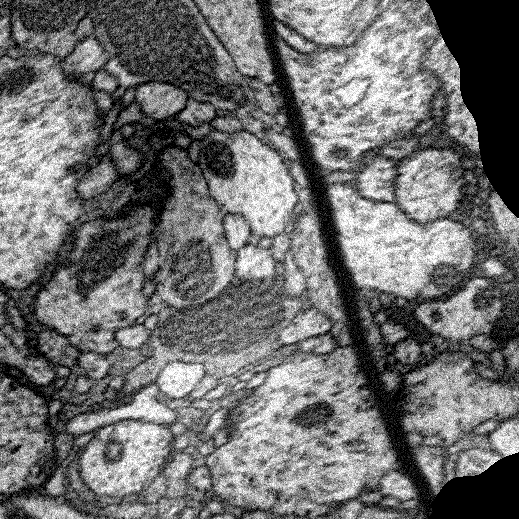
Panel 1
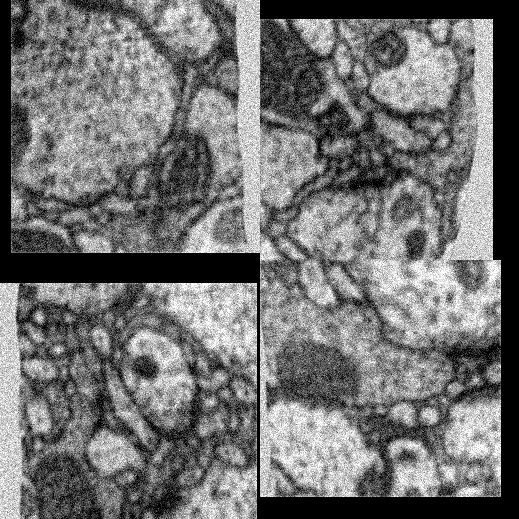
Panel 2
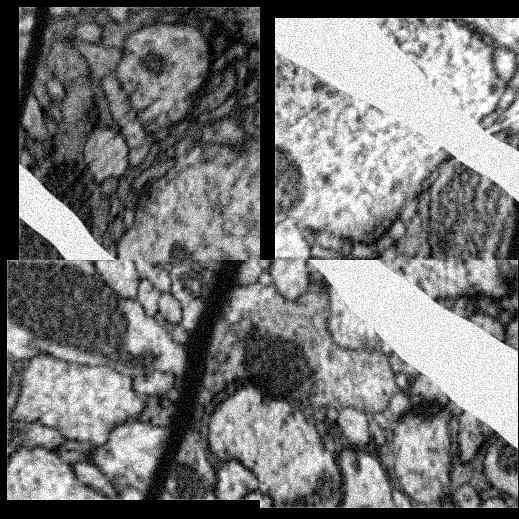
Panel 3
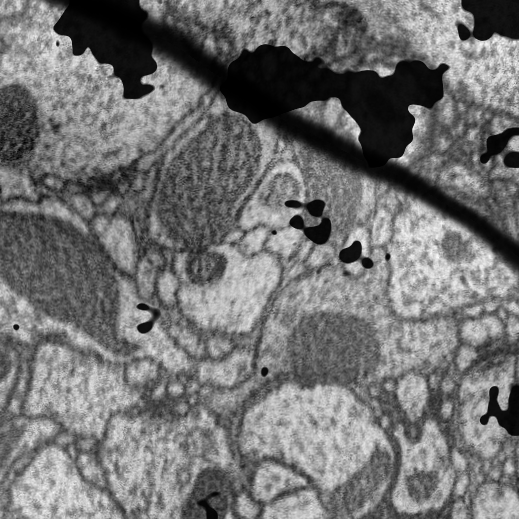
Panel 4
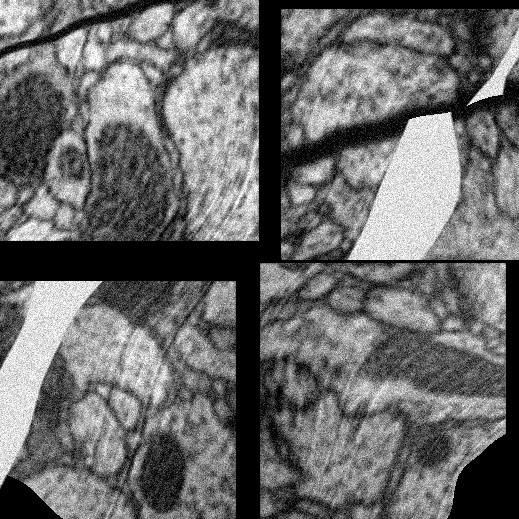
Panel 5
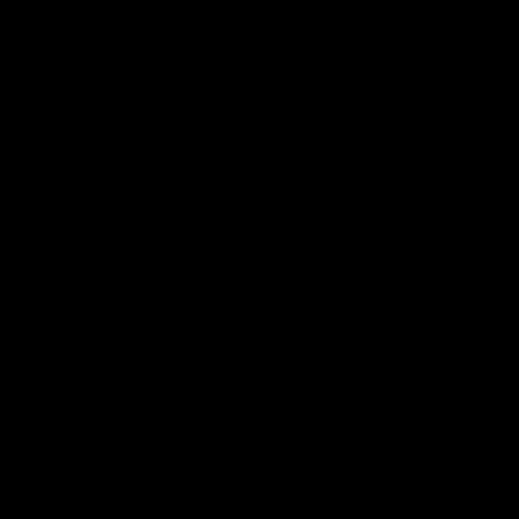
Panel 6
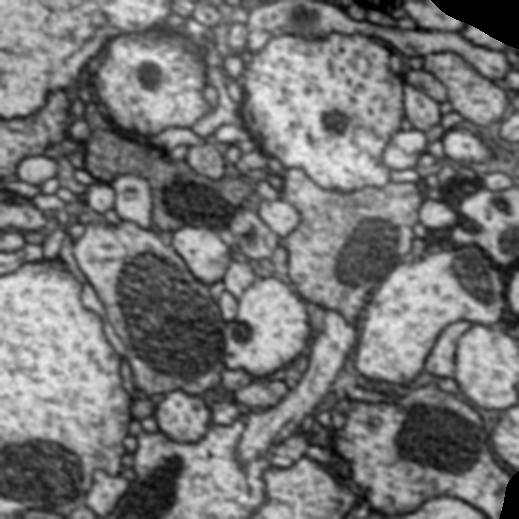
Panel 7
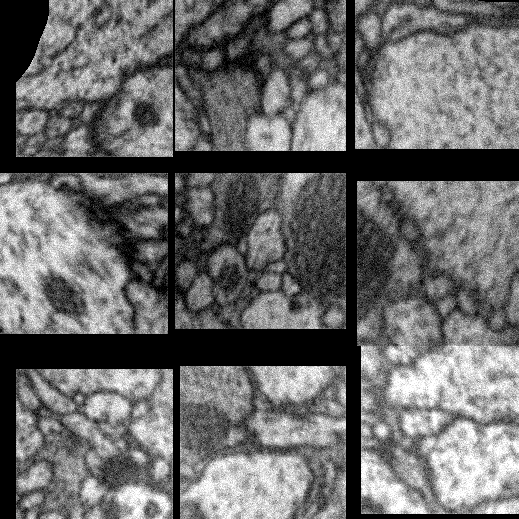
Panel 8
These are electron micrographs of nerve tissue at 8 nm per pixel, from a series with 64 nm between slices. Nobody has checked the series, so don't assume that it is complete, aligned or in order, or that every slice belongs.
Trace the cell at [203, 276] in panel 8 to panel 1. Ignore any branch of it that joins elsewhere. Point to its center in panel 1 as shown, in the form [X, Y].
[310, 323]

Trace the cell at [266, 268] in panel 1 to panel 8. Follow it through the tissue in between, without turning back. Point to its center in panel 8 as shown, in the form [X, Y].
[267, 281]

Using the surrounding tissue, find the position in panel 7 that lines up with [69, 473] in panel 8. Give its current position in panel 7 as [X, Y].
[488, 155]

